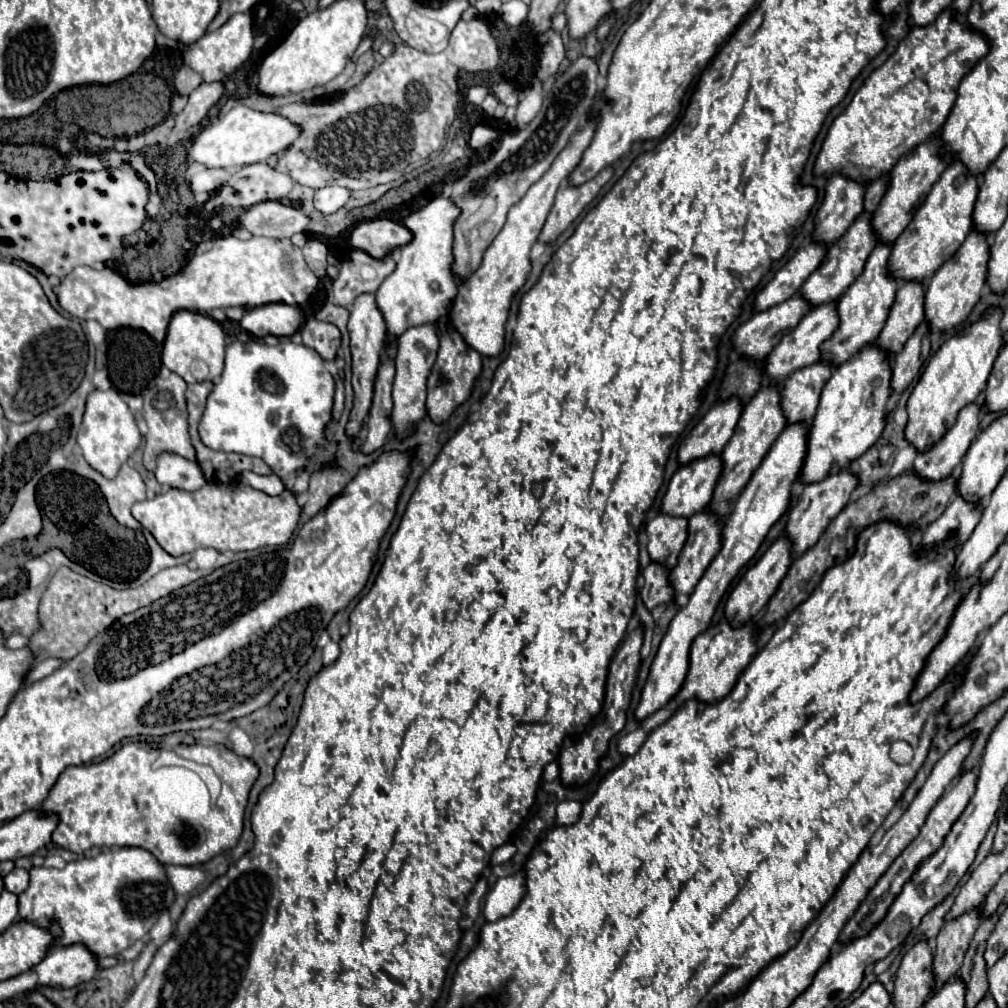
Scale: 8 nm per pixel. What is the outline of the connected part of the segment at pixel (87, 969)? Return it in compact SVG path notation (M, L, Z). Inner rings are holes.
M85 945L53 947L33 971L39 977L39 987L71 989L93 979L97 973L97 959L85 949Z

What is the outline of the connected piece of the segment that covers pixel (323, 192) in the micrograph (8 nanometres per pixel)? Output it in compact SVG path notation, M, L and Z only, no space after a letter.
M329 185L329 187L315 191L315 207L323 215L331 215L331 213L339 211L349 201L349 197L351 197L351 191L347 187Z

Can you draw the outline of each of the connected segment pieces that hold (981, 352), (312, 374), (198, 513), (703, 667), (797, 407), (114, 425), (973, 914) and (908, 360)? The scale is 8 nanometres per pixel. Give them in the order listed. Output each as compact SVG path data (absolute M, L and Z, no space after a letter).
M1001 309L987 311L979 321L975 321L971 327L963 329L955 337L951 337L929 361L925 367L921 379L913 387L909 401L907 401L907 415L909 421L905 425L905 439L917 449L917 453L923 453L925 449L933 447L941 437L949 431L949 427L955 423L957 413L979 401L981 393L987 385L987 377L991 373L993 361L999 355L999 349L1003 345L999 321L1003 317Z
M299 331L291 337L270 335L261 340L251 339L247 343L234 341L227 345L225 369L209 393L209 401L205 403L205 411L199 423L201 441L211 449L259 457L281 479L285 479L291 471L311 463L331 465L333 453L327 449L323 431L331 419L333 393L335 381L331 373L325 369L319 353L303 345Z
M205 483L201 489L191 493L171 487L155 495L153 499L145 499L133 505L133 517L147 531L151 531L151 535L169 555L175 557L183 553L193 553L201 547L215 547L217 551L225 553L225 551L253 551L267 545L285 545L297 527L299 515L301 507L297 503L297 497L289 489L285 489L277 497L271 497L243 483Z
M719 623L705 633L697 635L691 651L689 651L689 671L687 677L679 689L679 693L673 697L679 705L683 705L689 699L697 699L701 703L717 703L723 697L727 697L737 683L737 677L743 673L743 669L749 665L751 657L755 655L755 627L743 625L741 629L733 629L727 623Z
M813 363L805 369L795 371L789 379L783 381L779 391L781 411L787 419L787 425L793 423L811 423L817 411L821 389L831 377L829 363Z
M107 389L107 391L91 391L87 397L87 409L83 415L83 423L77 435L77 443L83 451L83 457L87 463L103 473L105 477L115 477L117 469L127 461L127 457L139 447L141 443L141 433L137 429L135 417L129 411L127 403L121 399L117 389Z
M975 907L955 919L949 919L943 923L939 935L937 935L937 951L935 951L935 989L941 985L941 981L947 981L953 977L965 957L965 951L973 939L973 933L977 925L981 923L981 907Z
M921 323L917 331L905 343L903 351L895 355L893 369L891 369L891 391L893 393L903 393L913 381L913 377L919 373L923 361L929 357L929 349L931 349L929 339L931 339L931 333L927 325Z

